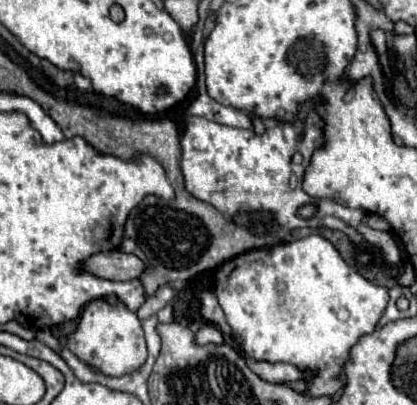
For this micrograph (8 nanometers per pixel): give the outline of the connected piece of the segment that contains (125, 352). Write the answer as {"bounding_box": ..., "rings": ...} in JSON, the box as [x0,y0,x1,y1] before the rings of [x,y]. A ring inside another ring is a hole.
{"bounding_box":[66,299,146,377],"rings":[[[104,299],[88,303],[80,315],[76,331],[68,335],[66,345],[82,361],[94,365],[98,371],[112,377],[130,373],[146,361],[146,341],[140,327],[140,319],[122,301],[116,301],[114,305]]]}

